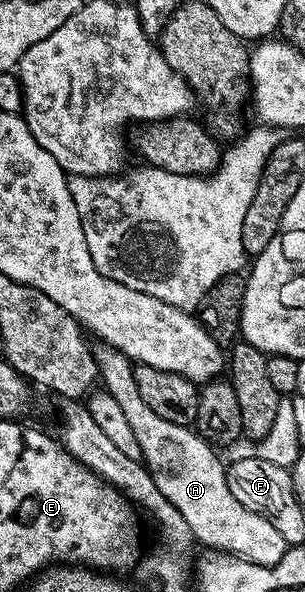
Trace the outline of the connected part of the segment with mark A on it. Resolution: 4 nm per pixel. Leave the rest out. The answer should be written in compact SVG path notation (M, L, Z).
M106 345L96 346L93 351L95 363L99 366L98 378L103 379L102 386L111 394L113 401L121 405L121 410L125 412L125 418L129 420L129 426L133 429L133 437L137 437L137 445L141 445L143 454L142 462L148 471L151 472L153 481L161 493L165 493L165 501L185 517L185 525L189 525L192 536L196 540L200 539L205 543L205 547L214 549L220 553L235 555L239 559L244 559L257 565L266 567L276 567L285 557L289 544L281 533L277 533L277 525L273 525L266 515L257 513L253 509L245 509L233 493L229 493L229 481L227 480L227 469L224 460L215 453L216 448L199 435L198 431L191 427L173 425L173 421L165 421L165 417L157 417L145 401L141 401L141 393L137 393L137 381L135 380L135 367L126 355L122 355L116 347Z

